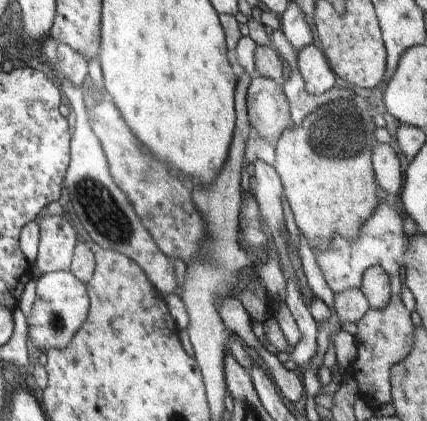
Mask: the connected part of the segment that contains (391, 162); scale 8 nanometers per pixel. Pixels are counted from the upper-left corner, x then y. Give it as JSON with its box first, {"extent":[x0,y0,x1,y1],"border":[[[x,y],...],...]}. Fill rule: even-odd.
{"extent":[371,144,401,198],"border":[[[375,144],[371,150],[371,168],[377,186],[391,198],[401,194],[401,166],[389,144]]]}

